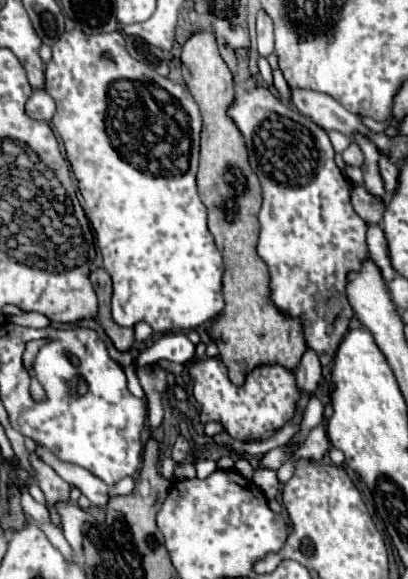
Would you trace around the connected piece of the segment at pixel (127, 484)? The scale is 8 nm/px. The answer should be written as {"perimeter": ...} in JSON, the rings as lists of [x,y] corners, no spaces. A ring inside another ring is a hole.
{"perimeter":[[[36,445],[36,455],[46,465],[50,465],[64,481],[68,481],[70,485],[78,487],[92,501],[92,505],[104,507],[110,497],[130,495],[130,491],[134,489],[132,477],[124,477],[124,479],[120,479],[114,485],[106,485],[102,479],[98,479],[96,475],[92,475],[90,471],[86,471],[82,467],[72,465],[72,463],[62,463],[52,451],[46,451],[46,447],[38,447]]]}

